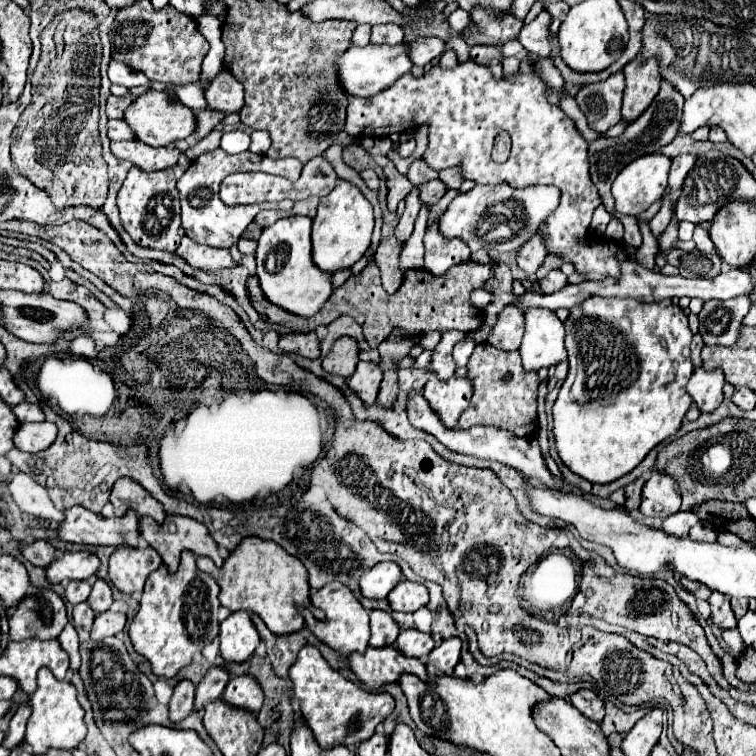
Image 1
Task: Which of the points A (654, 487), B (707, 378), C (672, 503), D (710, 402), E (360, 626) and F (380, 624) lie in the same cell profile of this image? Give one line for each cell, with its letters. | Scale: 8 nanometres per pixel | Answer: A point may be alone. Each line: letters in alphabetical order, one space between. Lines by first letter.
A C
B D
E
F

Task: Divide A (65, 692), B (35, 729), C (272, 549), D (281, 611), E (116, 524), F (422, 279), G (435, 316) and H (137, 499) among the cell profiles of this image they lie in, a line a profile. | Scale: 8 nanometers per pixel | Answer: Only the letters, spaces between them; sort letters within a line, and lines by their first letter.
A B
C D
E
F G
H

